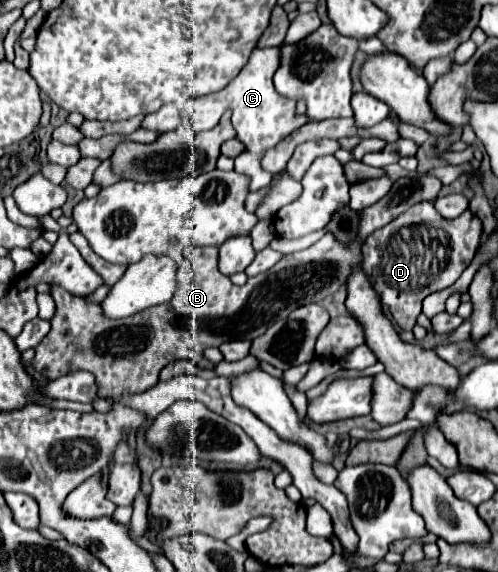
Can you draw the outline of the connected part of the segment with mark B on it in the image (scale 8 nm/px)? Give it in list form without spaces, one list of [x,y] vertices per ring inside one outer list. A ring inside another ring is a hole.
[[[422,173],[416,179],[408,179],[408,177],[398,179],[386,197],[382,197],[378,203],[362,209],[364,215],[362,215],[360,233],[358,233],[356,241],[352,241],[350,245],[342,245],[330,233],[326,233],[312,247],[284,255],[266,273],[248,277],[248,281],[242,287],[234,285],[226,275],[222,275],[218,271],[216,247],[188,247],[184,251],[182,263],[176,267],[178,285],[176,285],[174,297],[168,303],[150,307],[150,309],[140,311],[138,315],[132,315],[126,319],[118,319],[118,321],[104,319],[98,303],[86,303],[82,297],[74,297],[68,291],[62,291],[60,287],[52,287],[50,295],[56,303],[56,313],[50,319],[52,329],[42,339],[42,343],[36,347],[34,367],[40,373],[46,373],[50,379],[56,379],[56,377],[66,375],[76,369],[92,371],[96,375],[96,383],[98,383],[100,393],[108,395],[108,397],[118,397],[126,391],[134,391],[134,393],[146,391],[148,387],[152,387],[158,381],[158,373],[162,371],[162,367],[174,359],[192,359],[196,363],[196,367],[212,369],[214,365],[202,357],[202,351],[206,347],[220,347],[226,341],[252,341],[252,339],[260,337],[272,323],[288,317],[294,309],[298,309],[302,305],[310,305],[310,303],[320,303],[322,299],[332,297],[346,283],[346,279],[350,275],[350,267],[354,263],[362,261],[360,245],[366,239],[366,235],[388,225],[392,219],[396,219],[400,213],[404,213],[414,203],[434,201],[438,197],[440,189],[442,189],[442,181],[432,173]]]

